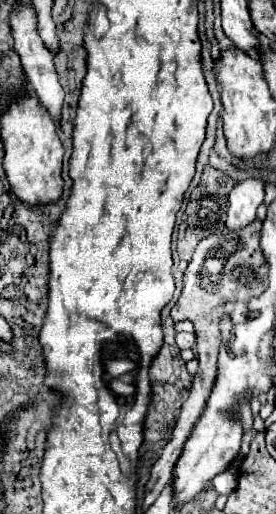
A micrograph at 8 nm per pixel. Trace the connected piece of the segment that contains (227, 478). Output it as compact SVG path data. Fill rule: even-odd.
M231 465L229 471L219 473L219 477L213 479L213 487L215 487L215 491L221 493L221 495L229 495L229 493L233 493L235 487L237 487L237 473L239 473L239 469L237 469L235 465Z

